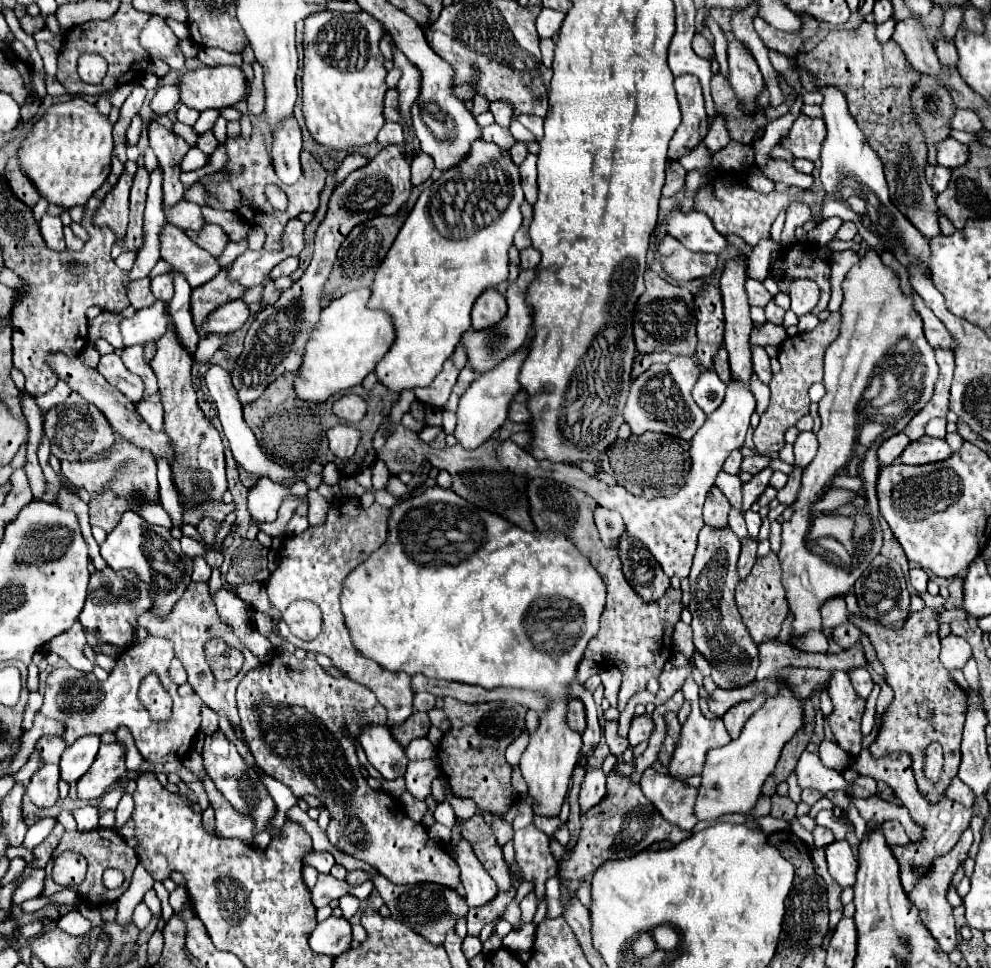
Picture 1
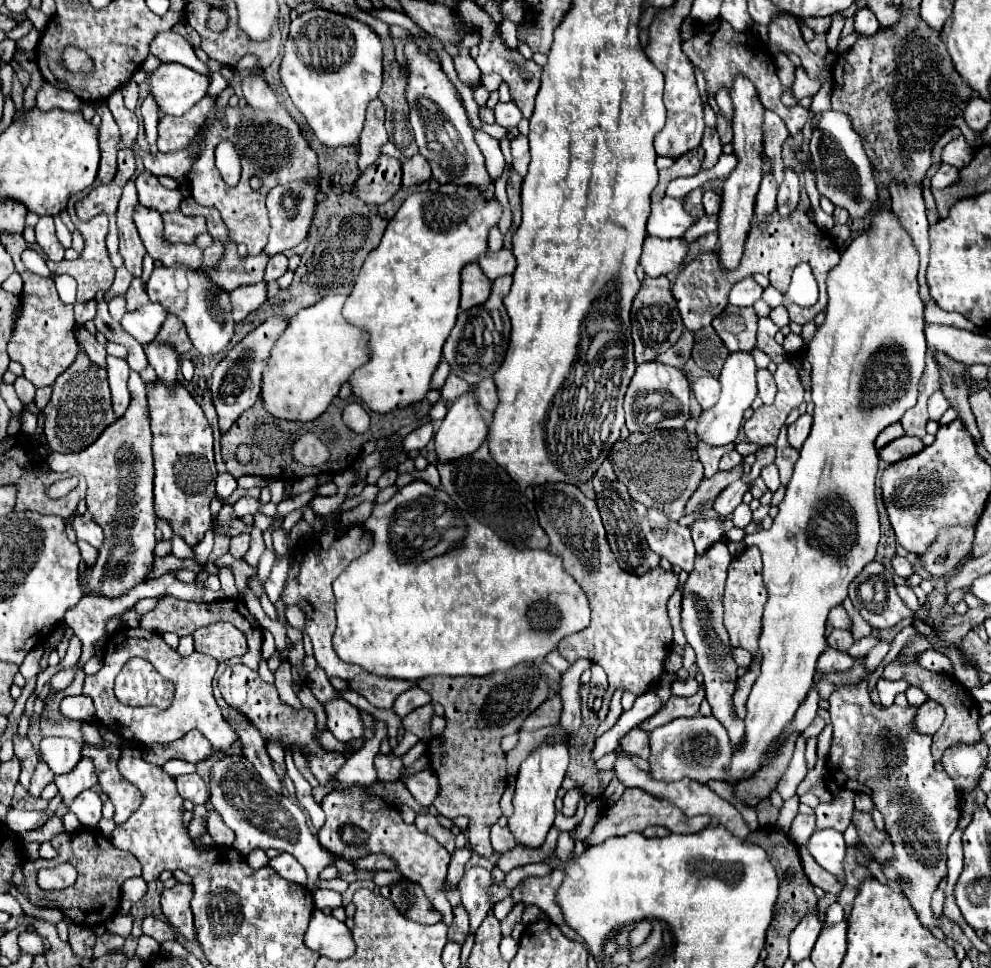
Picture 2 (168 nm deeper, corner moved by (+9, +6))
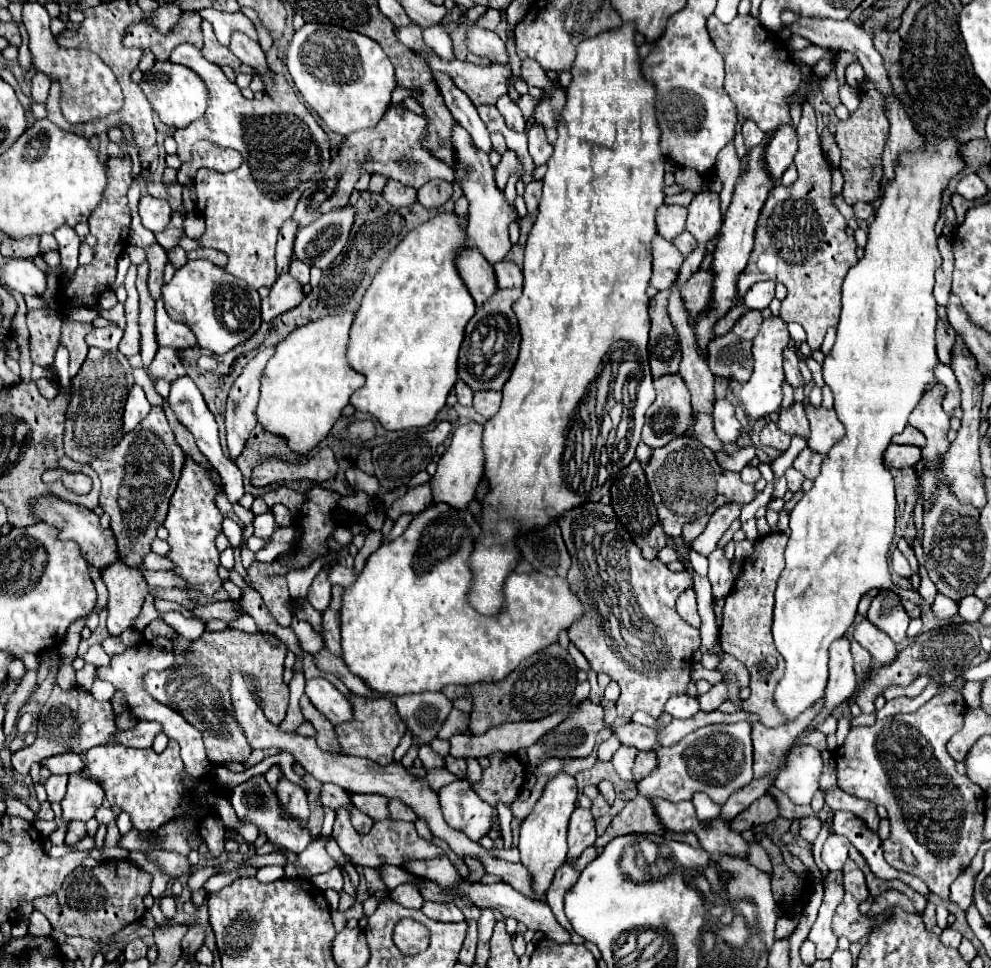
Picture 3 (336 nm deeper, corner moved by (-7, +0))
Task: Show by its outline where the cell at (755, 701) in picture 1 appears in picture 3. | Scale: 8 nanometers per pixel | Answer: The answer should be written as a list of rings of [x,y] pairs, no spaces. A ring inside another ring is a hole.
[[[764,535],[754,541],[754,553],[742,561],[742,573],[736,577],[736,583],[724,603],[720,627],[722,651],[742,661],[750,673],[750,697],[742,703],[742,709],[756,713],[760,723],[766,727],[778,727],[784,723],[784,719],[780,719],[780,711],[776,711],[774,705],[774,689],[784,675],[784,659],[776,651],[770,633],[774,589],[784,569],[784,547],[786,539],[778,535]]]

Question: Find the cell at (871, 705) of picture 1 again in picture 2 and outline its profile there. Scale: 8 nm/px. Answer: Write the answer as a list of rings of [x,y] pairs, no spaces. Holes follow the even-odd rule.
[[[882,640],[866,658],[866,665],[868,666],[869,675],[872,674],[878,665],[882,662],[883,658],[890,650],[890,645],[887,640]]]

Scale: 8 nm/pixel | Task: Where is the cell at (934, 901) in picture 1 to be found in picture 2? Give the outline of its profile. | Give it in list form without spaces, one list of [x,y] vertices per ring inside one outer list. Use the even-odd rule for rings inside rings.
[[[864,679],[858,685],[842,685],[840,689],[836,689],[830,695],[828,701],[830,701],[828,711],[830,711],[832,727],[834,727],[828,769],[834,777],[834,781],[842,789],[868,793],[872,797],[872,801],[876,803],[876,809],[884,815],[886,831],[894,843],[894,859],[888,867],[882,867],[882,871],[884,871],[886,879],[896,881],[902,887],[904,895],[908,897],[908,901],[916,909],[922,925],[932,931],[940,923],[930,907],[930,901],[932,901],[934,891],[938,889],[938,883],[946,875],[946,845],[948,845],[948,837],[956,829],[958,815],[960,815],[958,791],[946,773],[938,773],[934,769],[934,761],[930,755],[932,737],[920,735],[914,731],[916,709],[906,701],[904,695],[898,695],[896,703],[892,707],[878,709],[870,701],[868,681]],[[902,877],[906,877],[908,883],[902,883]]]

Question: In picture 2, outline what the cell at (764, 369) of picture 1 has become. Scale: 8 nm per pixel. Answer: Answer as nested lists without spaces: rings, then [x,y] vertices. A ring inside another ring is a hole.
[[[758,369],[756,371],[756,381],[758,381],[758,395],[764,403],[772,403],[776,395],[776,383],[774,377],[768,369]]]

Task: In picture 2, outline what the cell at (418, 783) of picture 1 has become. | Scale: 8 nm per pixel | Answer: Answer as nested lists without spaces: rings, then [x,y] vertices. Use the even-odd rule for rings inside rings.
[[[420,771],[416,775],[412,775],[406,781],[408,791],[412,793],[412,797],[422,805],[428,807],[436,795],[438,795],[438,787],[436,787],[436,775],[432,771]]]

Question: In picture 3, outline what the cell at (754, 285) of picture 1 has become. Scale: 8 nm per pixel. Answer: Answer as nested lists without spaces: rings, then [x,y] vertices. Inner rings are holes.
[[[760,281],[754,283],[746,295],[744,295],[744,305],[750,309],[764,309],[770,305],[774,299],[774,283],[772,281]]]

